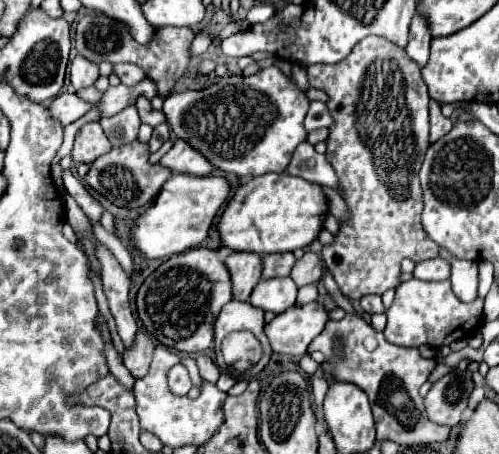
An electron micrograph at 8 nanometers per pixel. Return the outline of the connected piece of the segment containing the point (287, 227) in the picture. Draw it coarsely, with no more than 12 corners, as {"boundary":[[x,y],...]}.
{"boundary":[[265,173],[219,219],[223,247],[261,255],[319,237],[321,185]]}

